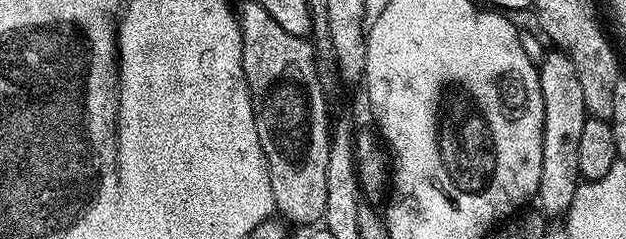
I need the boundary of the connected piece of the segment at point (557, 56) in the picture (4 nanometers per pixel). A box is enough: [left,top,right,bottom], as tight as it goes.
[536,49,587,216]

